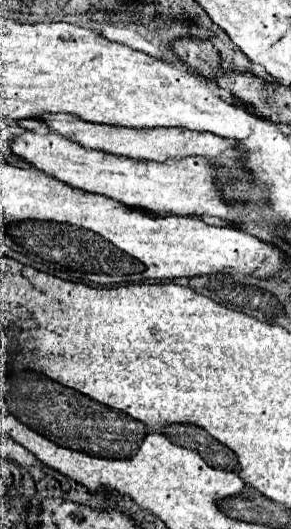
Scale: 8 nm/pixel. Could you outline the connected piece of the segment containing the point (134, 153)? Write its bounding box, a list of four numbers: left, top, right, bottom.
[39,113,231,161]

